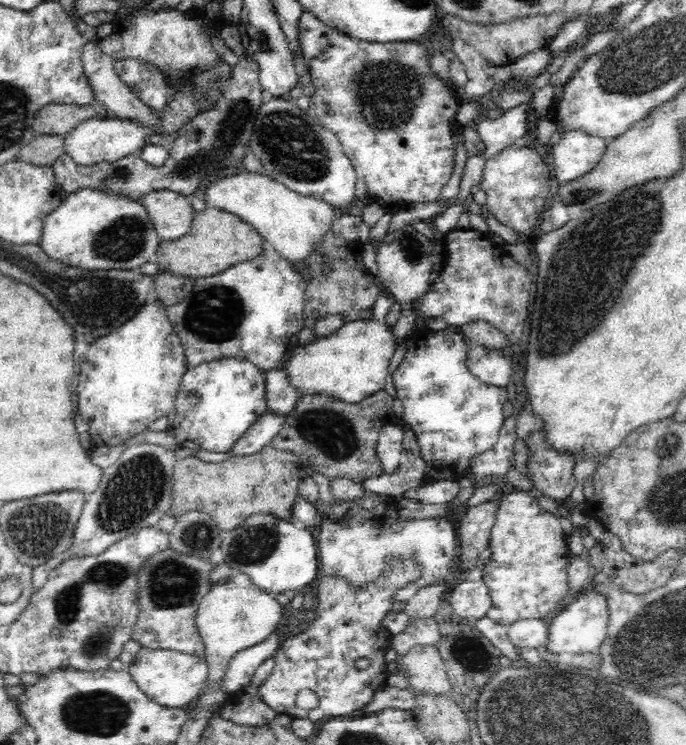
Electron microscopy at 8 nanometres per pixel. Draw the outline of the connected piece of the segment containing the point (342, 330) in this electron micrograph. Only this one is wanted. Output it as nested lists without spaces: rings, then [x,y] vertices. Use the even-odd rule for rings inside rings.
[[[374,318],[370,320],[356,319],[345,322],[336,332],[329,333],[328,336],[306,341],[304,346],[293,345],[289,349],[289,355],[282,368],[288,375],[292,386],[300,392],[304,392],[306,395],[328,395],[333,399],[354,404],[384,388],[390,358],[392,358],[397,345],[394,335],[392,335],[392,328],[385,321],[377,321]]]

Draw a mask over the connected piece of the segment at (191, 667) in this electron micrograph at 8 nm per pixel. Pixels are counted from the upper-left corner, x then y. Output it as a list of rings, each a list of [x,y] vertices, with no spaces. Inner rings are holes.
[[[146,647],[140,649],[128,668],[140,691],[150,699],[168,708],[186,709],[201,696],[209,672],[205,656],[190,656],[187,653],[177,652],[176,649]]]

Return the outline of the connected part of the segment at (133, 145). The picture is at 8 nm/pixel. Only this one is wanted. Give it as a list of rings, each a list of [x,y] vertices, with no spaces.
[[[108,116],[103,119],[92,118],[76,125],[64,139],[62,151],[78,166],[87,167],[92,164],[116,162],[125,159],[146,146],[146,141],[155,132],[150,132],[146,127],[124,118]]]

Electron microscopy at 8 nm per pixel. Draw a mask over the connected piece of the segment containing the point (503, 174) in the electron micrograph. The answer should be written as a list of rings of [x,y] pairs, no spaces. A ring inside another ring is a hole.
[[[517,143],[492,155],[483,168],[480,189],[486,192],[490,217],[512,229],[517,236],[532,237],[539,214],[551,201],[549,165],[537,148]]]

